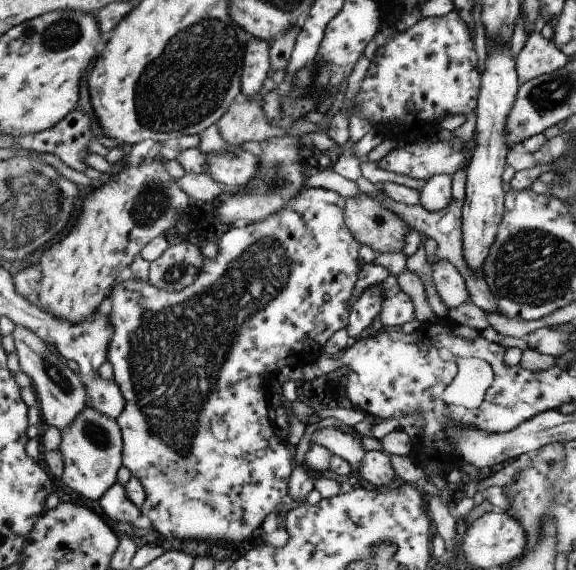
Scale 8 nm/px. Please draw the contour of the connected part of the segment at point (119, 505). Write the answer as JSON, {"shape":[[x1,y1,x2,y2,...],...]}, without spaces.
{"shape":[[116,481,100,499,101,509,108,519,118,523,134,523,140,517,141,509,130,501,125,484]]}

